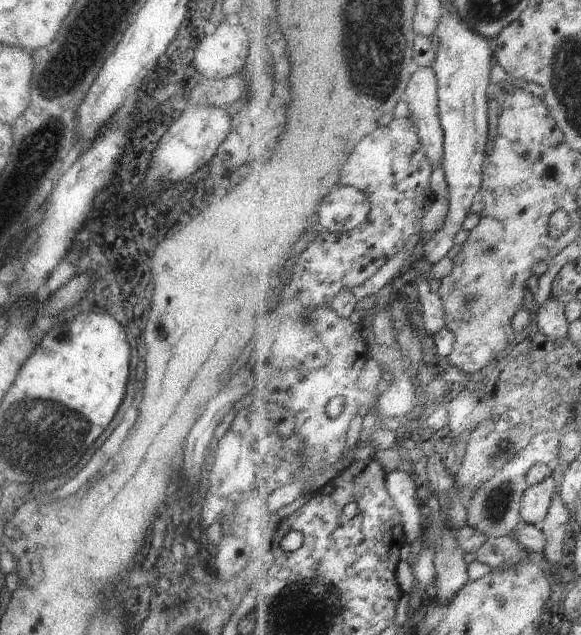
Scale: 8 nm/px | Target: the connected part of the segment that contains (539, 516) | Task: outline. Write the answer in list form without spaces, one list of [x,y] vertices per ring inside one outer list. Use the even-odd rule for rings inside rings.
[[[548,477],[544,482],[529,486],[522,499],[521,518],[524,522],[535,525],[548,516],[552,506],[552,496],[557,491],[554,477]]]

